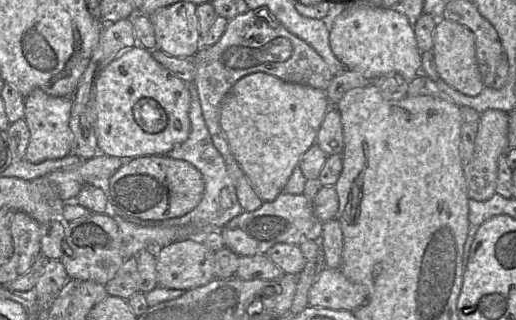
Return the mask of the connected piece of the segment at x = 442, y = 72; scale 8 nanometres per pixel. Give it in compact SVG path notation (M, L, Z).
M440 19L433 31L432 52L439 77L459 92L474 97L485 87L478 69L475 36L467 27L446 19Z

